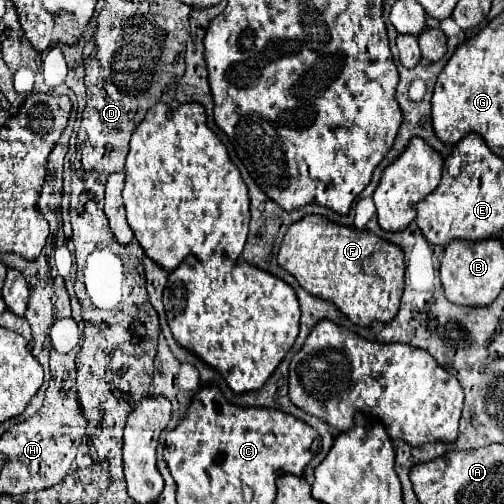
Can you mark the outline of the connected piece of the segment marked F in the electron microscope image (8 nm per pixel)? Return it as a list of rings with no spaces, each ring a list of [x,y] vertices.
[[[315,214],[305,216],[303,220],[295,222],[287,230],[281,242],[279,254],[277,254],[277,262],[281,264],[281,268],[285,268],[289,274],[295,276],[295,280],[301,284],[305,292],[335,304],[357,326],[371,326],[373,322],[389,324],[389,320],[397,316],[399,298],[403,292],[403,272],[405,272],[403,250],[391,242],[381,240],[369,230],[355,230],[355,228],[339,226]]]

